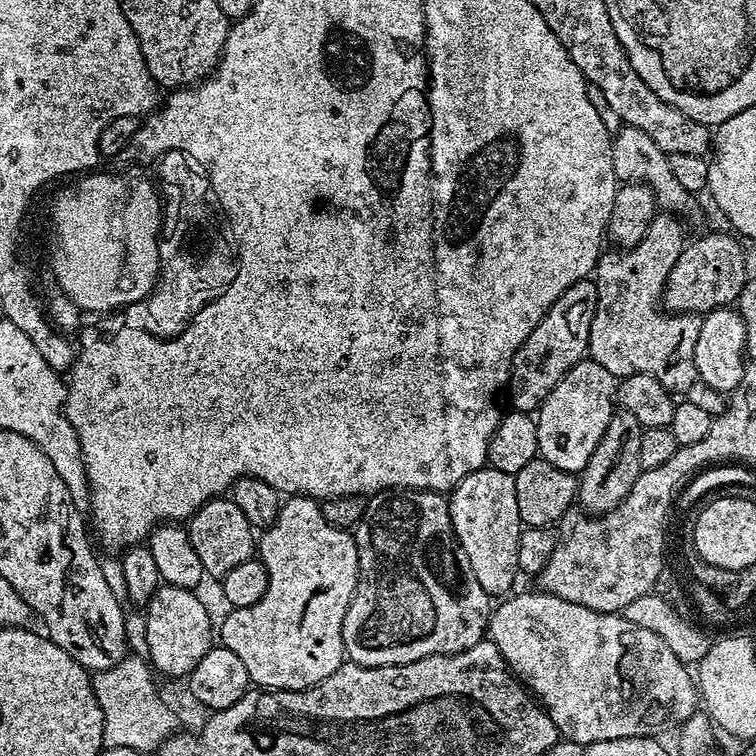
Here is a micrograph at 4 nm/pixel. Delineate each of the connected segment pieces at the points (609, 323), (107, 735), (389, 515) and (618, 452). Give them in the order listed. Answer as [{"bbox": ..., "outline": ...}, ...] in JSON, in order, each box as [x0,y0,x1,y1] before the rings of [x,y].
[{"bbox":[588,214,702,394],"outline":[[[658,214],[642,242],[638,246],[623,250],[605,251],[596,265],[594,279],[598,290],[598,302],[594,310],[594,322],[590,322],[590,338],[588,339],[588,356],[598,366],[610,370],[618,378],[630,374],[650,374],[650,378],[658,378],[662,386],[673,394],[687,394],[690,386],[698,383],[694,366],[694,345],[698,343],[698,330],[702,330],[702,319],[695,312],[677,312],[669,314],[662,307],[662,297],[666,278],[678,262],[678,254],[682,254],[686,243],[684,228],[672,214]]]},{"bbox":[92,654,177,754],"outline":[[[133,654],[125,655],[110,670],[92,676],[94,698],[98,698],[98,706],[102,706],[104,748],[129,748],[142,754],[155,753],[177,731],[176,716],[171,706],[164,704],[163,698],[156,693],[152,676],[154,672],[149,661]]]},{"bbox":[342,488,494,668],"outline":[[[402,488],[377,492],[367,501],[364,517],[354,529],[360,573],[342,622],[345,657],[371,668],[409,664],[427,656],[453,656],[485,639],[494,604],[470,570],[470,558],[452,529],[447,499],[438,492]]]},{"bbox":[578,408,644,516],"outline":[[[620,408],[613,411],[610,426],[606,426],[606,434],[602,434],[602,442],[594,446],[594,454],[590,454],[590,462],[578,473],[578,504],[583,511],[593,516],[603,516],[614,510],[630,494],[630,486],[634,486],[642,471],[641,443],[644,428],[630,414],[630,410]]]}]

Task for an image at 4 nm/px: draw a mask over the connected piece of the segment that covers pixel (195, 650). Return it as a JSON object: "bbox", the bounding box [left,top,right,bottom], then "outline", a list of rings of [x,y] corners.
{"bbox":[143,584,214,677],"outline":[[[164,584],[147,602],[143,613],[149,646],[147,659],[159,675],[161,672],[164,676],[188,677],[214,646],[214,620],[212,624],[207,606],[196,595],[191,588]]]}

